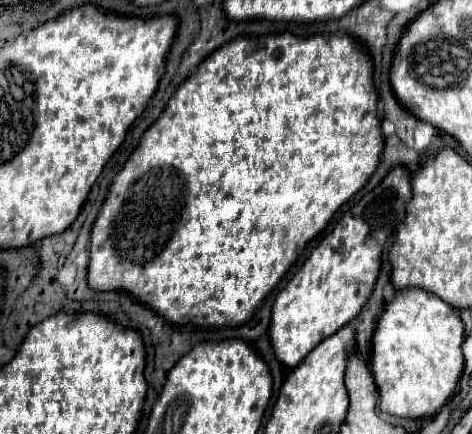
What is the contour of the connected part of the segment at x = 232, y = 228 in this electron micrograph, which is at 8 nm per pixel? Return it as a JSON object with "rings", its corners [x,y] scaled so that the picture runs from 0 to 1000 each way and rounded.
{"rings":[[[621,78],[553,83],[553,88],[494,88],[447,129],[439,129],[417,166],[400,175],[354,235],[345,263],[299,313],[294,336],[269,364],[261,387],[244,401],[231,447],[214,488],[193,525],[189,548],[189,613],[184,654],[201,673],[269,673],[358,747],[388,751],[506,751],[523,742],[557,687],[625,608],[646,567],[689,530],[706,493],[773,429],[794,396],[807,346],[811,309],[807,276],[799,272],[799,217],[790,203],[790,143],[778,120],[735,78],[629,88]]]}

